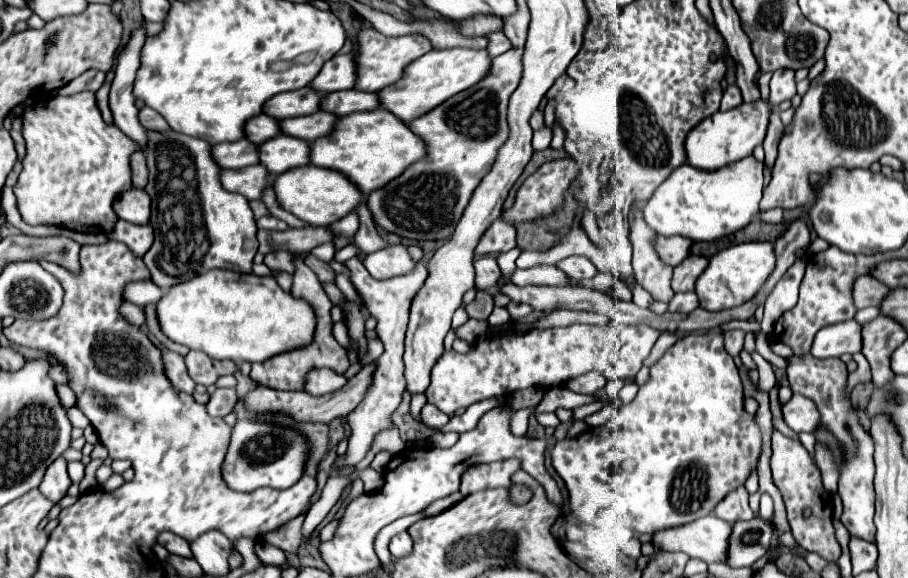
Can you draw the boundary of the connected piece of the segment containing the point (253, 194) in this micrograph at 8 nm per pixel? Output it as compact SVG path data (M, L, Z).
M260 164L240 168L240 172L222 170L220 172L220 184L228 192L242 194L246 200L260 200L262 188L268 186L268 170Z

